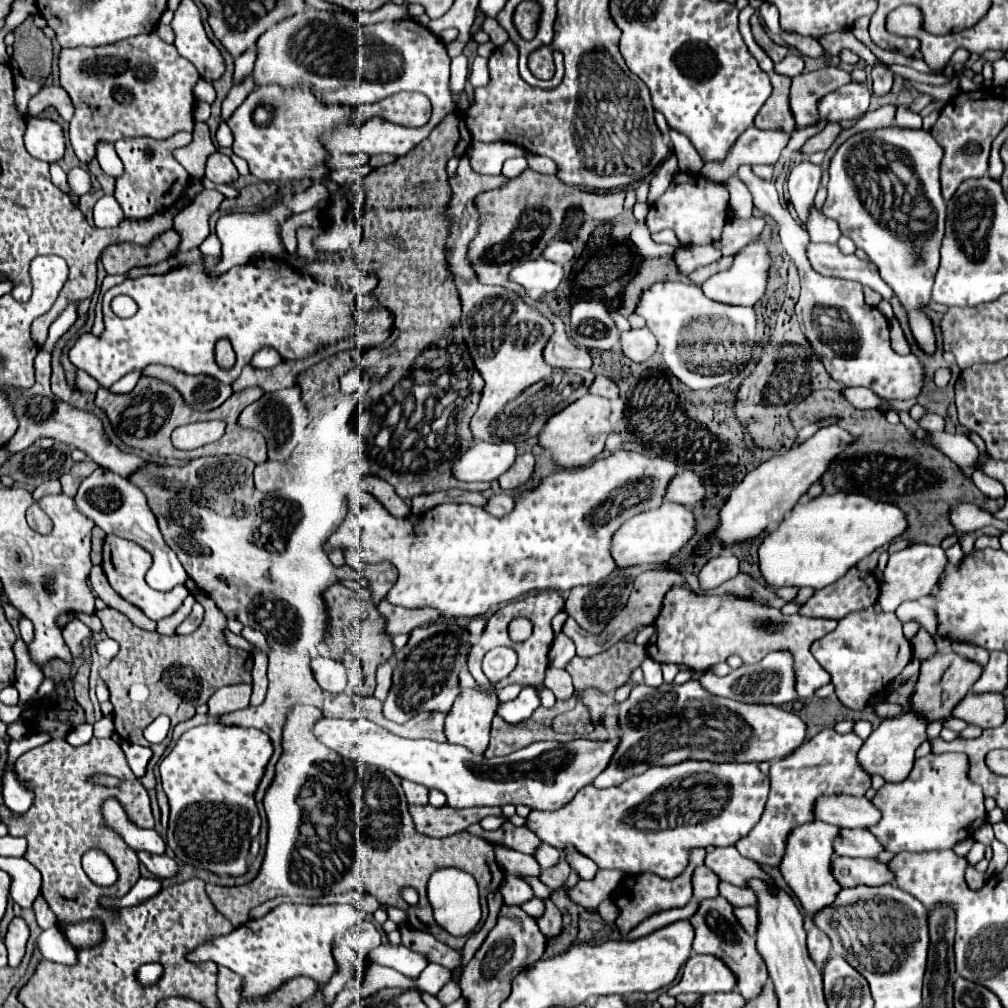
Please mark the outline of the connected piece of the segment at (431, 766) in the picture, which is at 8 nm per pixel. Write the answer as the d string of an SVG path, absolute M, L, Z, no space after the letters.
M321 717L313 725L313 735L343 757L389 769L401 779L443 791L447 795L447 805L453 809L465 809L473 805L503 807L507 803L513 803L527 805L535 811L555 811L607 767L619 743L619 739L609 739L603 743L589 739L573 739L567 743L537 741L511 755L485 759L483 755L475 755L459 745L397 737L371 723L369 719L349 721Z

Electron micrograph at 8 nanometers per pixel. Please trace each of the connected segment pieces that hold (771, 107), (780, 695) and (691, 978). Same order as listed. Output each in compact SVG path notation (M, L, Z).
M769 73L773 93L767 99L767 103L761 107L761 111L755 117L755 127L759 129L771 129L771 131L795 131L795 119L789 109L789 83L791 79L785 75Z
M771 651L759 663L741 665L739 669L731 671L727 677L717 677L707 671L699 681L713 695L729 697L729 699L743 701L743 703L785 705L785 703L797 699L797 695L795 695L795 667L793 667L793 659L791 659L789 651Z
M691 955L685 963L681 983L672 985L667 994L675 997L677 993L717 993L717 991L733 991L735 975L731 975L729 967L713 955Z

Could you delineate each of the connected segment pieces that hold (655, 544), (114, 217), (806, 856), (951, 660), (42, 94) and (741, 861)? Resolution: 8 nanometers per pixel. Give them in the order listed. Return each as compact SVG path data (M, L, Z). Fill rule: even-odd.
M663 503L659 509L643 511L631 519L627 519L619 531L611 539L611 557L615 559L617 567L631 567L643 563L663 563L681 549L693 537L695 519L689 507L677 503Z
M103 195L93 209L95 225L97 227L115 227L123 221L123 211L113 195Z
M811 821L811 823L803 823L803 825L791 829L791 835L787 837L785 855L781 859L779 869L781 869L783 879L793 889L793 893L799 897L803 909L809 915L813 915L819 909L831 905L833 899L835 899L835 895L841 891L839 883L829 873L829 859L833 855L831 841L833 841L833 837L837 833L839 833L839 827L825 825L821 821Z
M943 651L939 655L933 655L921 663L921 671L915 683L915 693L909 697L909 707L917 715L923 715L923 719L927 721L947 719L951 715L951 709L971 691L979 675L981 667L977 663L971 663L953 651Z
M43 87L33 97L33 101L29 105L29 111L37 117L47 105L53 105L65 121L69 121L73 117L73 103L71 103L67 91L63 91L63 87Z
M717 847L713 853L707 853L705 865L719 875L721 881L745 887L749 877L767 879L769 875L759 869L759 865L747 857L743 857L735 847Z

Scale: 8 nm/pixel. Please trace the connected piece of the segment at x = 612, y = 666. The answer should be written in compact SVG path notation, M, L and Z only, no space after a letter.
M619 641L611 649L581 659L573 657L565 667L573 677L575 689L597 687L603 693L611 693L629 681L629 673L641 665L647 657L643 645L633 641Z

